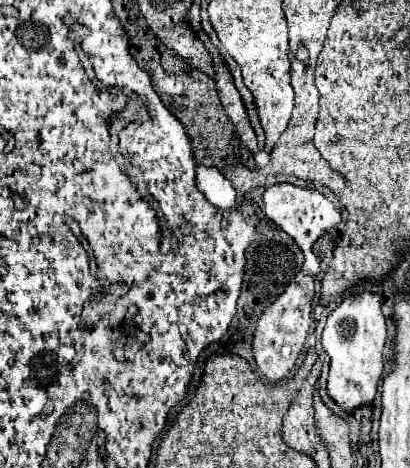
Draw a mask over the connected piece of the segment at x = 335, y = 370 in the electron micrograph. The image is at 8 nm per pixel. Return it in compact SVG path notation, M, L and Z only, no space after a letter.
M366 291L356 299L344 299L330 315L322 333L322 345L330 357L328 395L346 413L372 405L378 393L378 381L384 373L384 349L388 341L386 319L380 309L380 297Z

